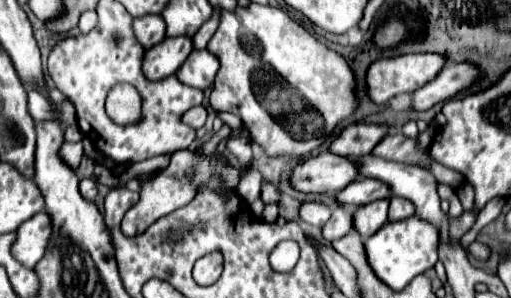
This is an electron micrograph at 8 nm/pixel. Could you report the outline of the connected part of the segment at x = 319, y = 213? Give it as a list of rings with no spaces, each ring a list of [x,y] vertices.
[[[303,203],[299,213],[307,223],[311,223],[315,227],[323,227],[327,223],[327,219],[331,217],[331,209],[323,203]]]

